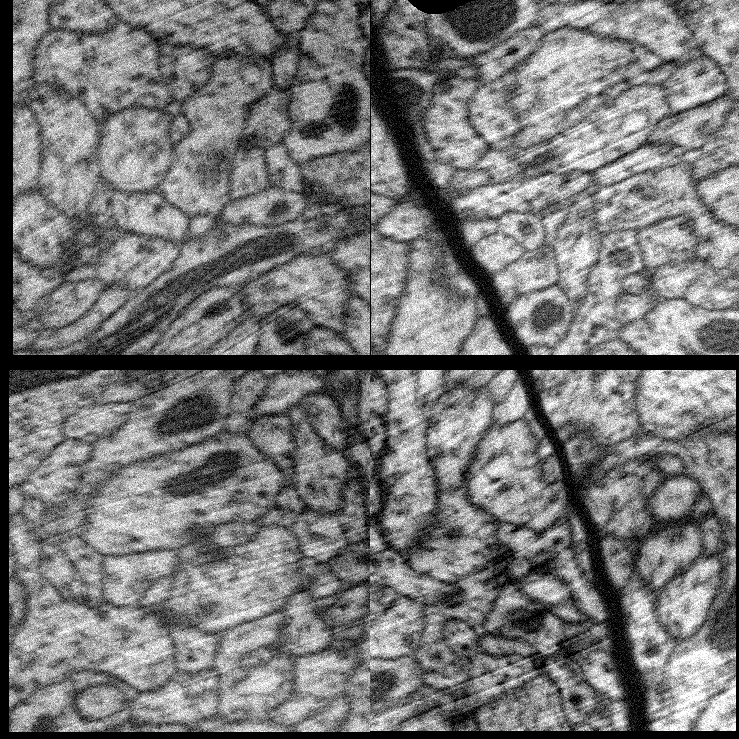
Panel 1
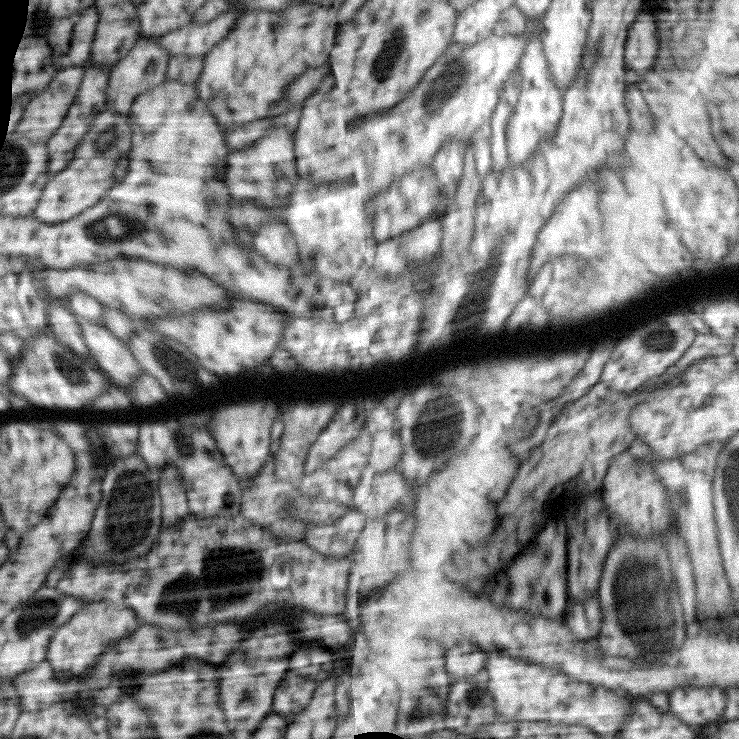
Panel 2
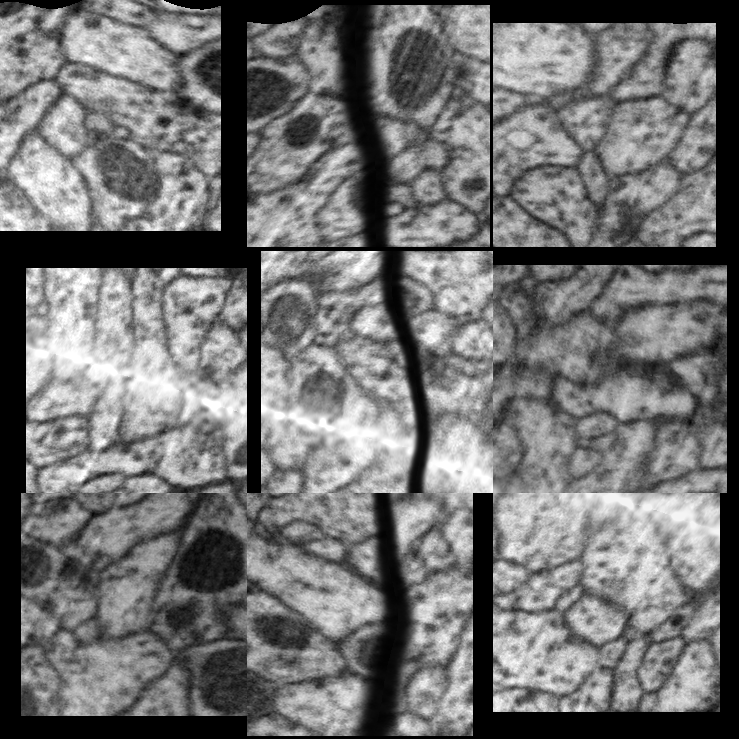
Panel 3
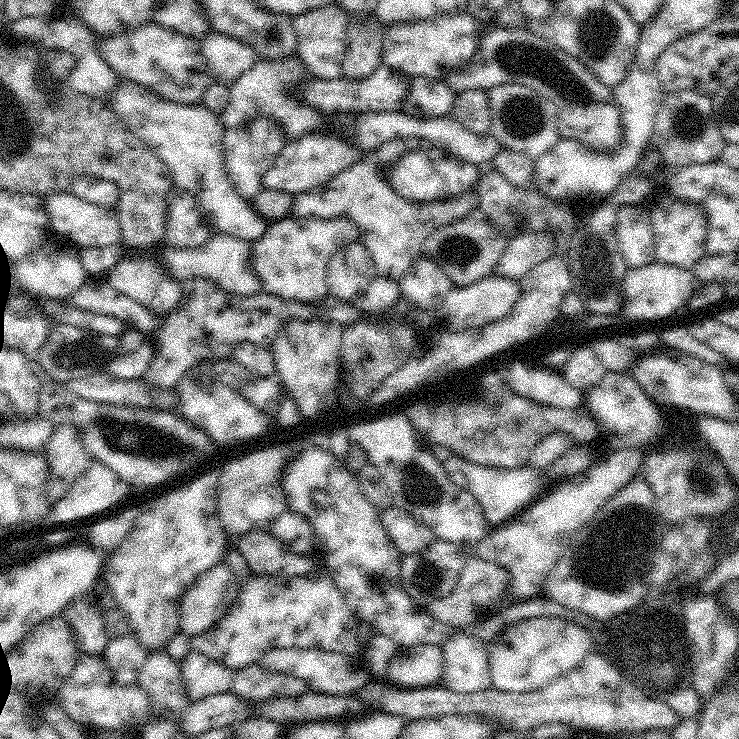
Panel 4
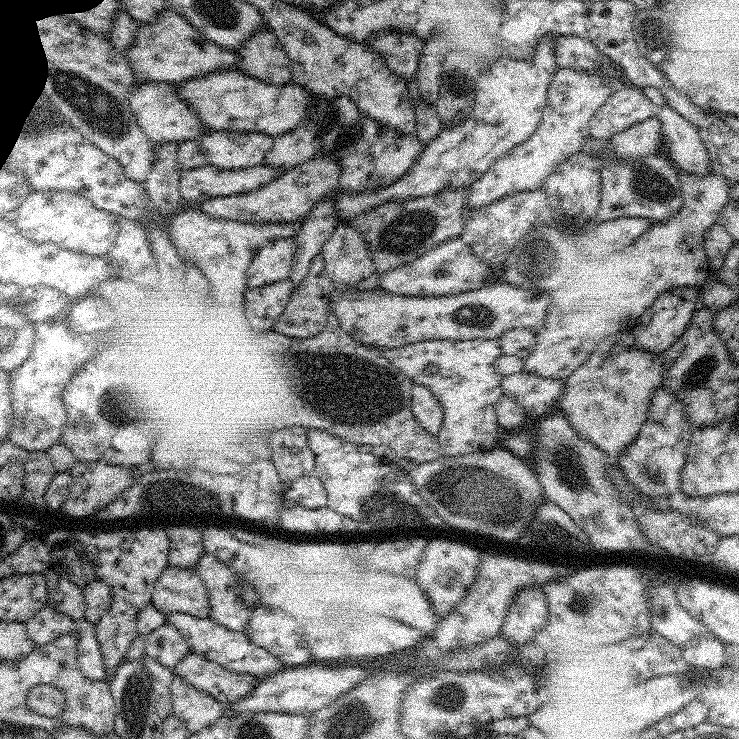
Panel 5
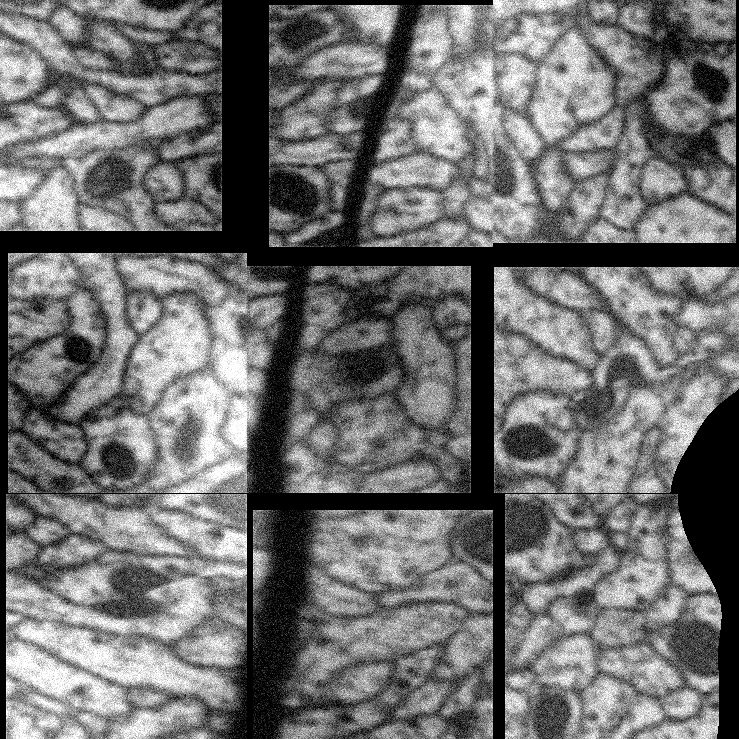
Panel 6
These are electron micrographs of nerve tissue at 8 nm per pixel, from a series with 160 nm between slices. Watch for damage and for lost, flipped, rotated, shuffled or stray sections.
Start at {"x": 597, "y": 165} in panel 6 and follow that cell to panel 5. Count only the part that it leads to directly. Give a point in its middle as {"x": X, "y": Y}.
{"x": 198, "y": 185}

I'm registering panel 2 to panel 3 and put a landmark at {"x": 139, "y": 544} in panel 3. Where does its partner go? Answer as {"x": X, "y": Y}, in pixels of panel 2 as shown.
{"x": 245, "y": 648}

